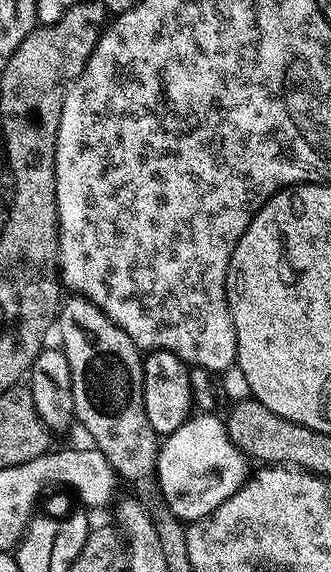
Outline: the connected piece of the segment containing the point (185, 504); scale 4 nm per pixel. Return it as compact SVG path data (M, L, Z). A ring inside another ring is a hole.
M194 413L170 435L161 440L158 448L158 487L162 490L162 501L170 507L177 519L193 521L211 515L232 493L236 493L246 482L247 456L230 440L223 416L218 413Z

